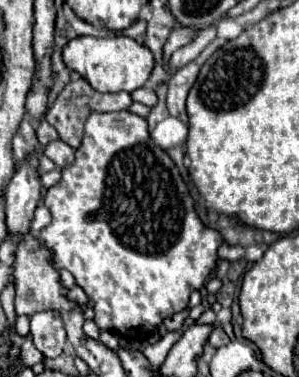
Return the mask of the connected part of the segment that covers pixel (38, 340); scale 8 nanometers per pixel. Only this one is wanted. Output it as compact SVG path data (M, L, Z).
M41 311L31 317L31 337L45 357L57 357L65 345L65 329L57 311Z

